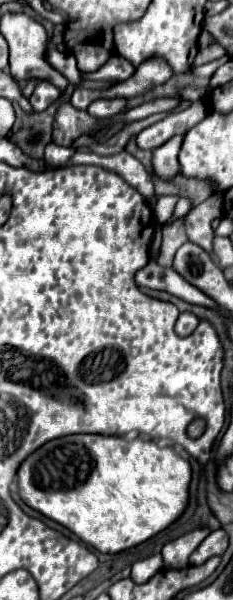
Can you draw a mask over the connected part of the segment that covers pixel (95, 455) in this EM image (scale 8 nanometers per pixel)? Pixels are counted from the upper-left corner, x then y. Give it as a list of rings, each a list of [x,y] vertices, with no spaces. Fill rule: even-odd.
[[[73,434],[49,440],[37,448],[17,470],[19,498],[45,518],[69,528],[79,540],[99,552],[121,552],[133,548],[175,522],[189,498],[191,466],[171,448],[159,448],[151,440],[125,440],[119,436]]]

